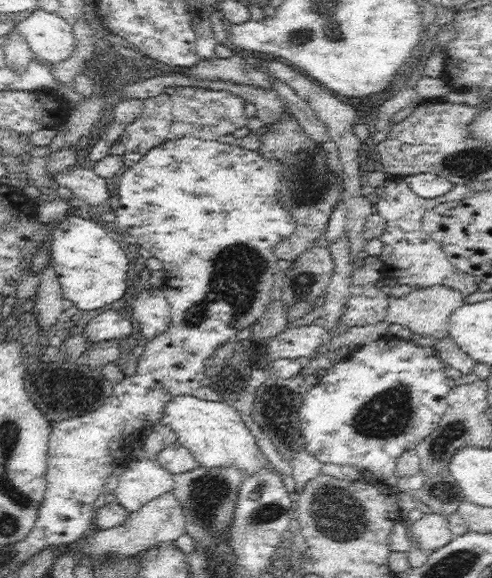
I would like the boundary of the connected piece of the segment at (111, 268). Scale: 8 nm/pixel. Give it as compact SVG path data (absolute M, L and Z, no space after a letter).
M66 216L61 222L54 224L53 232L50 234L51 263L58 274L60 288L64 293L64 298L74 302L75 306L84 311L90 309L100 309L108 304L112 304L121 299L126 292L126 271L130 266L130 260L124 247L120 245L118 239L112 237L114 233L106 233L106 225L86 221L82 217Z

